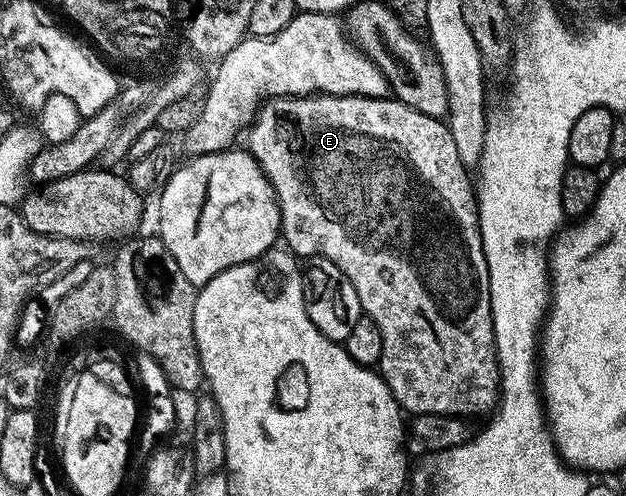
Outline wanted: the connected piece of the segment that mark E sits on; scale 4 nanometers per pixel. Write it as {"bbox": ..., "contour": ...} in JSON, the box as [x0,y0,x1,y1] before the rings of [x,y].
{"bbox":[246,93,500,419],"contour":[[[305,93],[305,94],[303,94],[303,95],[289,95],[289,96],[286,96],[286,97],[274,97],[274,98],[271,98],[271,99],[268,99],[268,100],[265,100],[265,101],[264,101],[264,102],[263,102],[263,104],[261,104],[261,105],[260,105],[260,106],[259,106],[259,109],[258,109],[258,112],[257,112],[257,113],[256,113],[256,115],[255,115],[255,117],[254,117],[254,120],[253,120],[253,121],[252,121],[252,122],[251,122],[251,124],[249,124],[249,125],[248,125],[248,126],[247,126],[247,129],[246,129],[246,134],[247,134],[247,133],[248,133],[248,145],[247,145],[247,144],[246,144],[246,149],[247,149],[247,152],[249,152],[249,153],[251,153],[251,154],[252,154],[252,157],[253,157],[253,159],[255,159],[255,161],[257,161],[257,162],[258,162],[258,163],[259,163],[259,164],[260,164],[260,170],[261,170],[261,171],[263,171],[263,172],[264,172],[264,174],[266,174],[266,176],[268,176],[268,181],[269,181],[269,183],[271,183],[271,185],[272,185],[272,190],[273,190],[273,191],[274,191],[274,192],[276,192],[276,202],[278,202],[278,203],[279,203],[279,205],[280,205],[280,231],[281,231],[281,234],[282,234],[282,241],[285,241],[285,243],[284,243],[284,242],[283,242],[283,244],[284,244],[284,245],[285,245],[285,246],[287,246],[287,248],[288,248],[288,249],[289,249],[289,250],[291,250],[291,252],[292,252],[292,253],[293,253],[293,254],[295,254],[295,256],[296,256],[296,257],[297,257],[297,258],[300,258],[300,259],[307,259],[307,258],[309,258],[309,257],[325,257],[325,258],[326,258],[326,259],[330,259],[330,263],[334,263],[334,267],[338,267],[338,271],[342,271],[342,272],[343,272],[343,273],[344,273],[344,274],[345,274],[345,275],[346,275],[346,279],[350,279],[350,283],[354,283],[354,291],[358,291],[358,299],[359,299],[359,300],[360,300],[360,308],[361,308],[361,310],[362,310],[362,313],[363,313],[363,316],[366,316],[366,317],[369,317],[369,318],[370,318],[370,319],[374,319],[374,323],[378,323],[378,331],[382,331],[382,355],[381,355],[381,356],[380,356],[380,364],[379,364],[379,366],[378,366],[378,372],[379,372],[379,374],[380,374],[380,376],[381,376],[381,377],[383,377],[383,379],[384,379],[384,382],[385,382],[385,383],[387,383],[387,384],[388,384],[388,390],[390,390],[390,392],[392,392],[392,394],[393,394],[393,395],[394,395],[394,399],[395,399],[395,400],[396,400],[396,402],[398,402],[398,403],[399,403],[399,405],[400,405],[400,407],[401,407],[401,410],[404,410],[404,411],[409,411],[409,410],[408,410],[408,409],[412,409],[412,410],[411,410],[411,411],[427,411],[427,412],[429,412],[429,413],[449,413],[449,414],[450,414],[450,415],[451,415],[451,416],[452,416],[452,417],[462,417],[462,418],[465,418],[465,419],[473,419],[473,418],[472,418],[472,417],[476,417],[476,416],[478,416],[478,415],[479,415],[479,413],[488,413],[488,412],[489,412],[489,413],[488,413],[488,414],[491,414],[491,413],[492,413],[492,412],[493,412],[493,410],[495,410],[495,409],[496,409],[496,408],[497,408],[497,405],[498,405],[498,402],[499,402],[499,400],[500,400],[500,368],[499,368],[499,367],[498,367],[498,363],[497,363],[497,362],[496,362],[496,344],[495,344],[495,343],[494,343],[494,331],[493,331],[493,330],[492,330],[492,316],[491,316],[491,315],[490,315],[490,305],[489,305],[489,303],[488,303],[488,299],[487,299],[487,296],[485,296],[485,294],[484,294],[484,293],[483,293],[483,292],[482,292],[482,285],[481,285],[481,282],[480,282],[480,285],[479,285],[479,283],[478,283],[478,282],[476,282],[476,273],[475,273],[475,271],[474,271],[474,270],[472,270],[472,261],[471,261],[471,259],[470,259],[470,258],[468,258],[468,257],[467,257],[467,255],[466,255],[466,254],[464,254],[464,245],[463,245],[463,243],[462,243],[462,242],[460,242],[460,229],[459,229],[459,227],[458,227],[458,226],[456,226],[456,220],[458,220],[458,219],[459,219],[459,217],[460,217],[460,216],[462,216],[462,215],[463,215],[463,213],[464,213],[464,212],[466,212],[466,211],[467,211],[467,209],[468,209],[468,212],[469,212],[469,209],[470,209],[470,202],[471,202],[471,201],[472,201],[472,200],[473,200],[473,197],[474,197],[474,193],[473,193],[473,190],[472,190],[472,189],[471,189],[471,188],[470,188],[470,181],[469,181],[469,185],[468,185],[468,177],[467,177],[467,175],[466,175],[466,174],[464,174],[464,173],[467,173],[467,172],[466,172],[466,167],[465,167],[465,165],[463,165],[463,164],[462,164],[462,162],[461,162],[461,161],[460,161],[460,156],[459,156],[459,155],[458,155],[458,153],[457,153],[457,151],[456,151],[456,148],[455,148],[455,147],[454,147],[454,141],[453,141],[453,139],[452,139],[452,136],[451,136],[451,135],[450,135],[450,131],[449,131],[449,130],[448,130],[448,126],[447,126],[447,124],[445,124],[445,122],[444,122],[444,121],[443,121],[443,120],[441,120],[441,118],[438,118],[438,117],[431,117],[431,116],[430,116],[430,115],[422,115],[422,111],[414,111],[414,107],[406,107],[406,103],[402,103],[402,102],[401,102],[401,101],[397,101],[397,100],[395,100],[395,99],[389,99],[389,98],[388,98],[388,97],[359,97],[359,96],[358,96],[358,95],[346,95],[346,96],[345,96],[345,97],[343,97],[343,96],[342,96],[342,95],[336,95],[336,94],[334,94],[334,93]]]}

